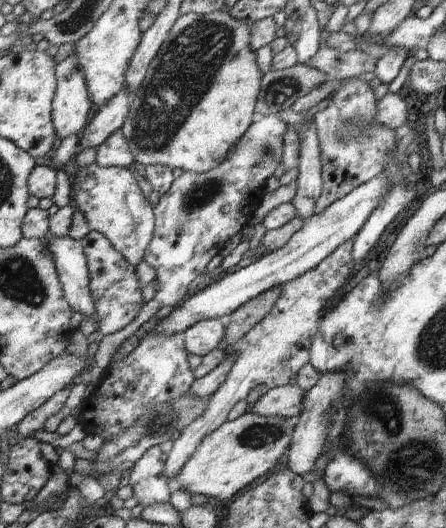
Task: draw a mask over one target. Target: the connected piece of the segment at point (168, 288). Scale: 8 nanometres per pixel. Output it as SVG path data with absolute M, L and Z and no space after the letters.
M278 114L264 117L251 124L251 128L240 138L239 144L227 160L214 170L205 173L183 172L171 189L160 196L155 206L155 236L144 261L155 270L155 295L140 307L140 314L124 330L103 335L98 342L91 370L85 373L85 382L93 382L110 364L111 356L121 342L132 335L138 327L147 322L162 306L176 308L188 298L190 284L204 274L214 256L224 248L224 244L236 236L251 218L264 192L264 182L274 176L276 168L283 162L283 150L288 127Z

